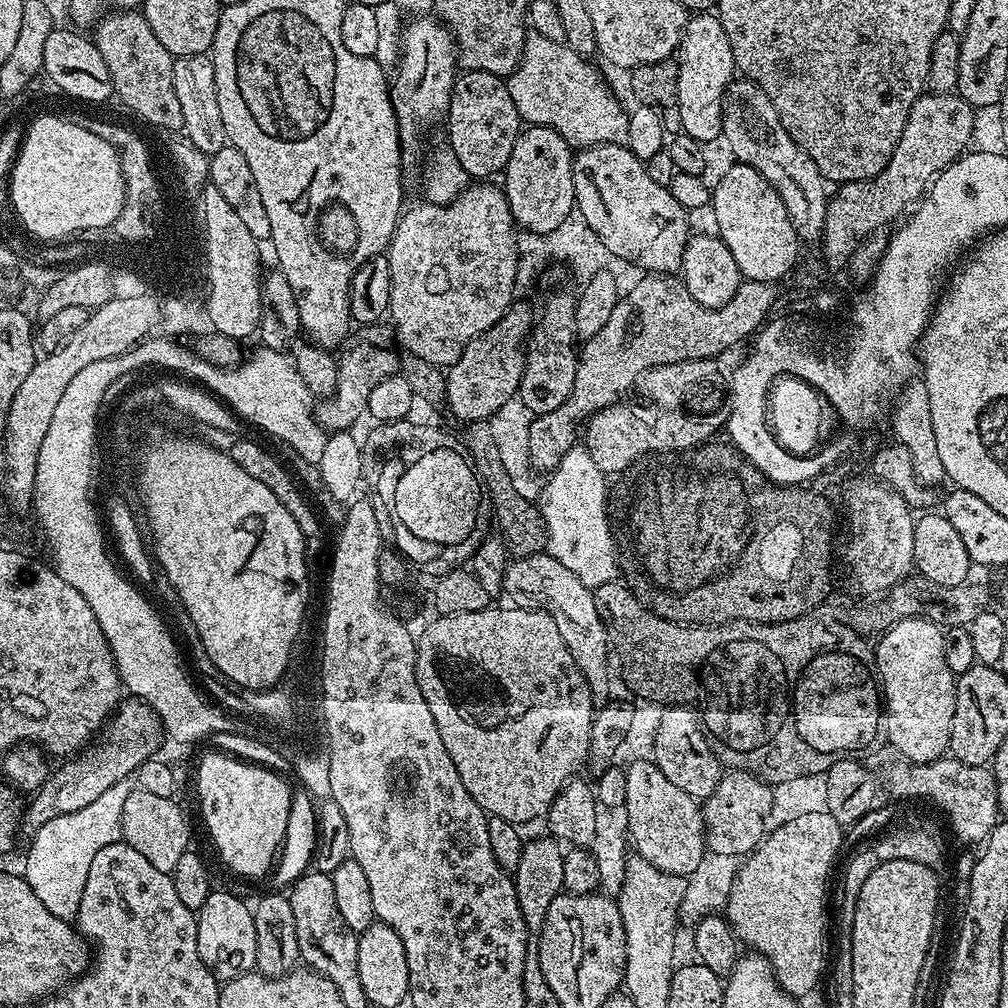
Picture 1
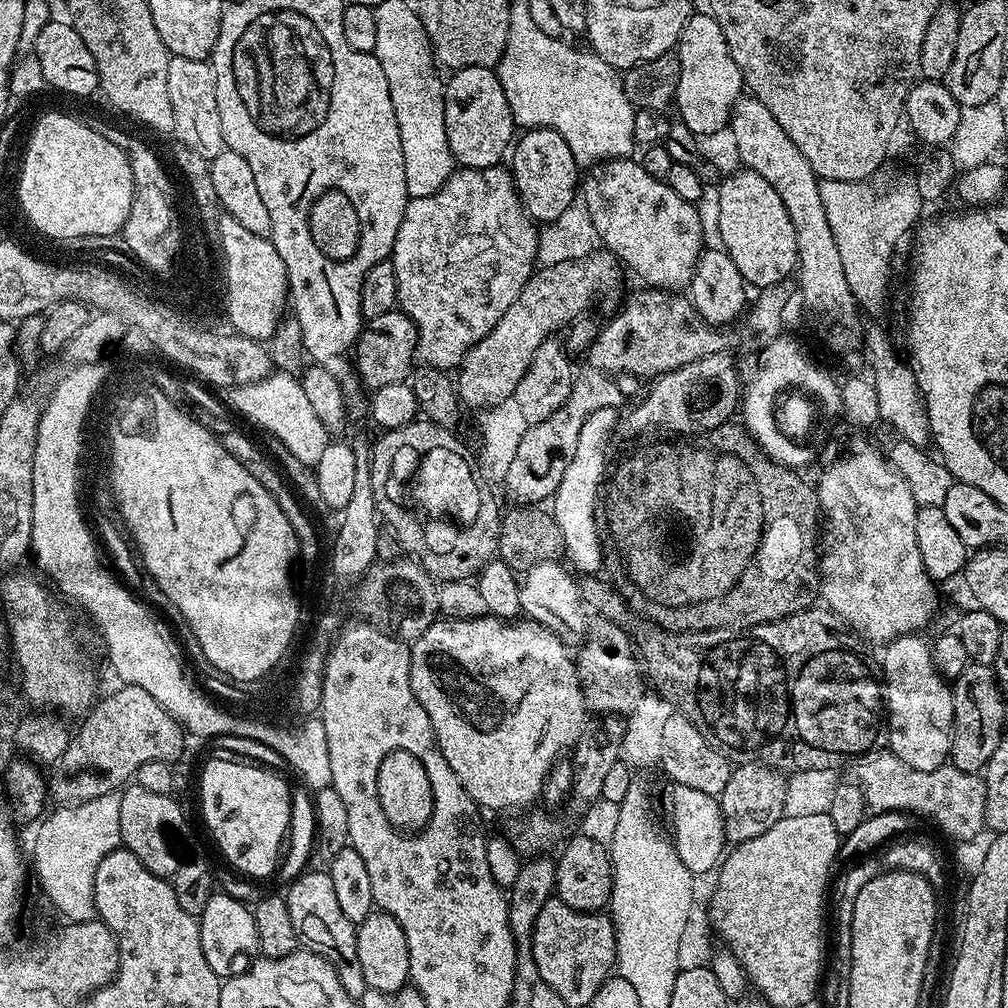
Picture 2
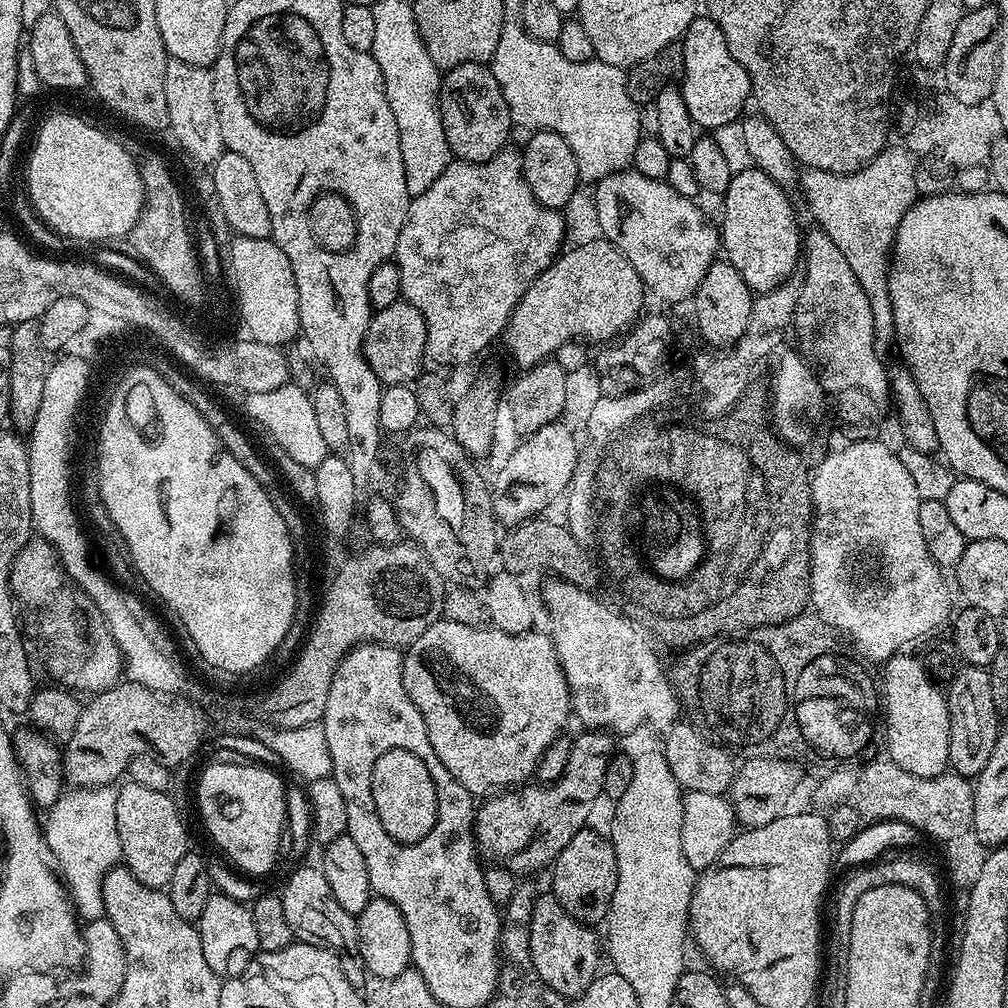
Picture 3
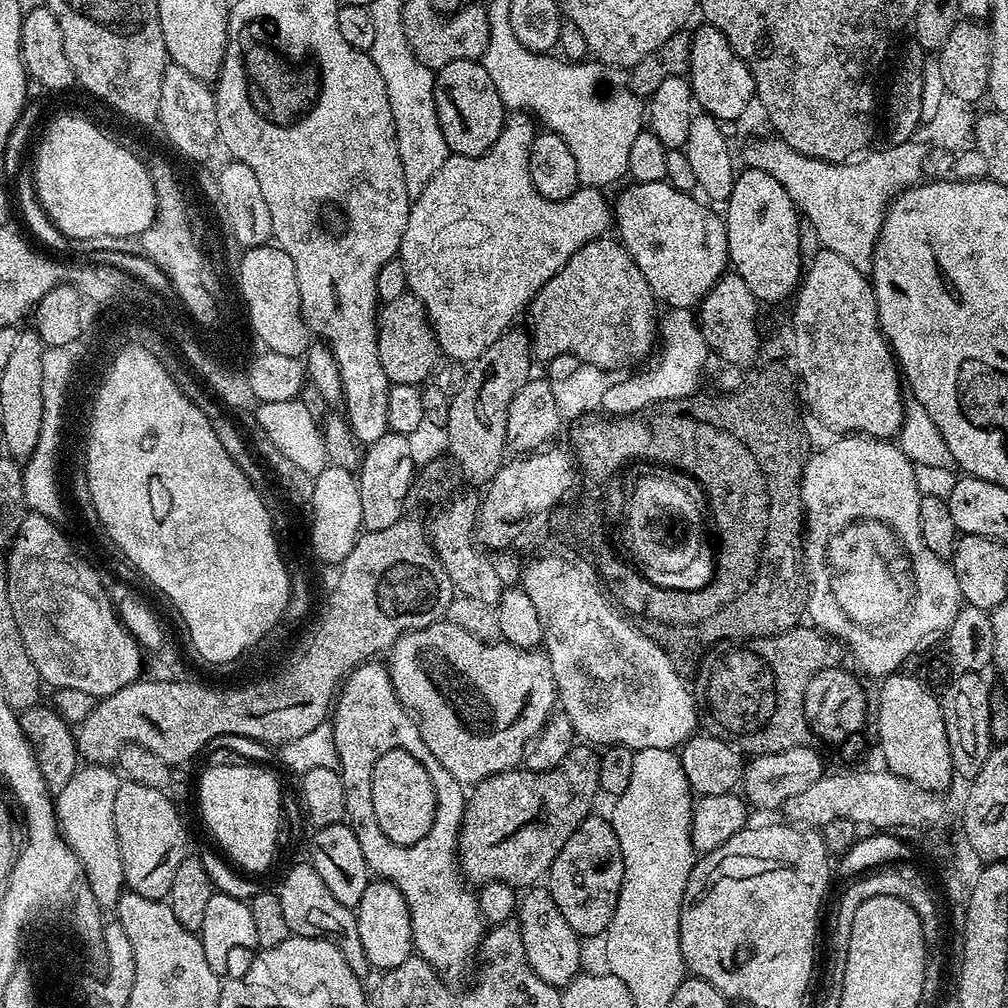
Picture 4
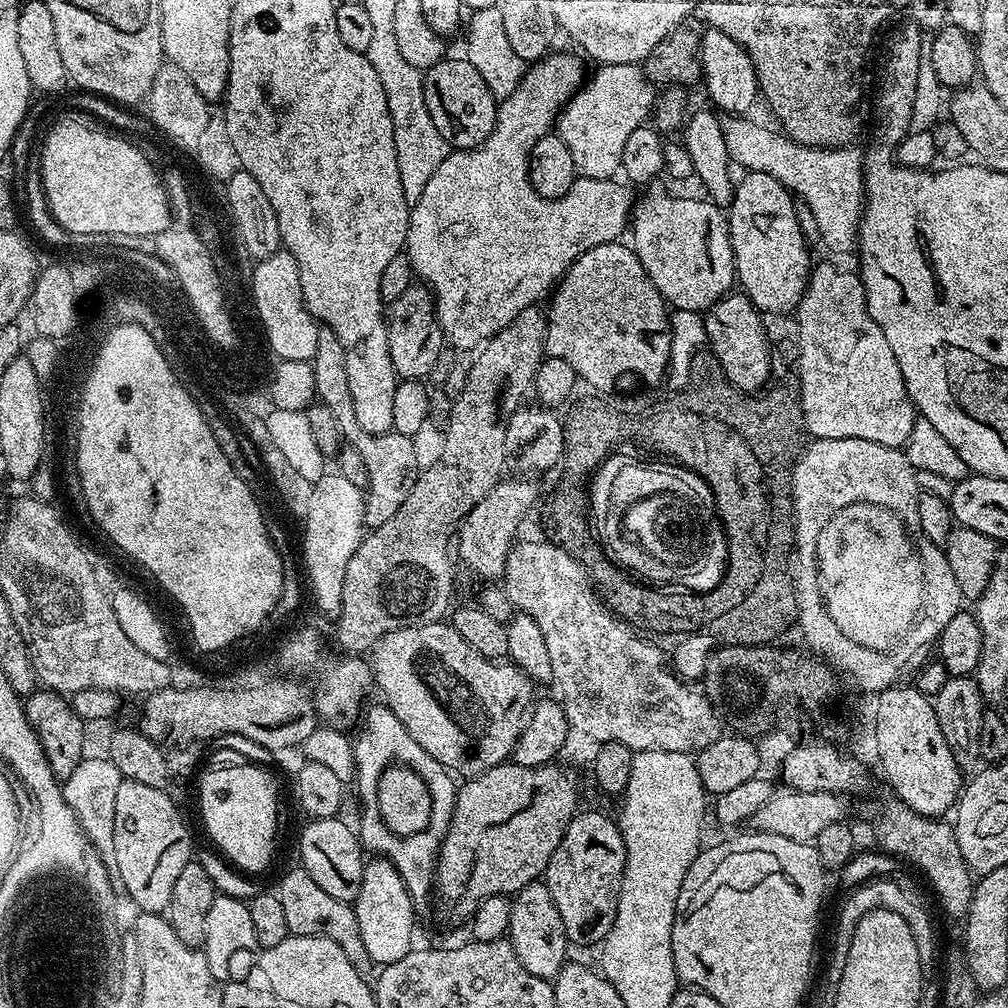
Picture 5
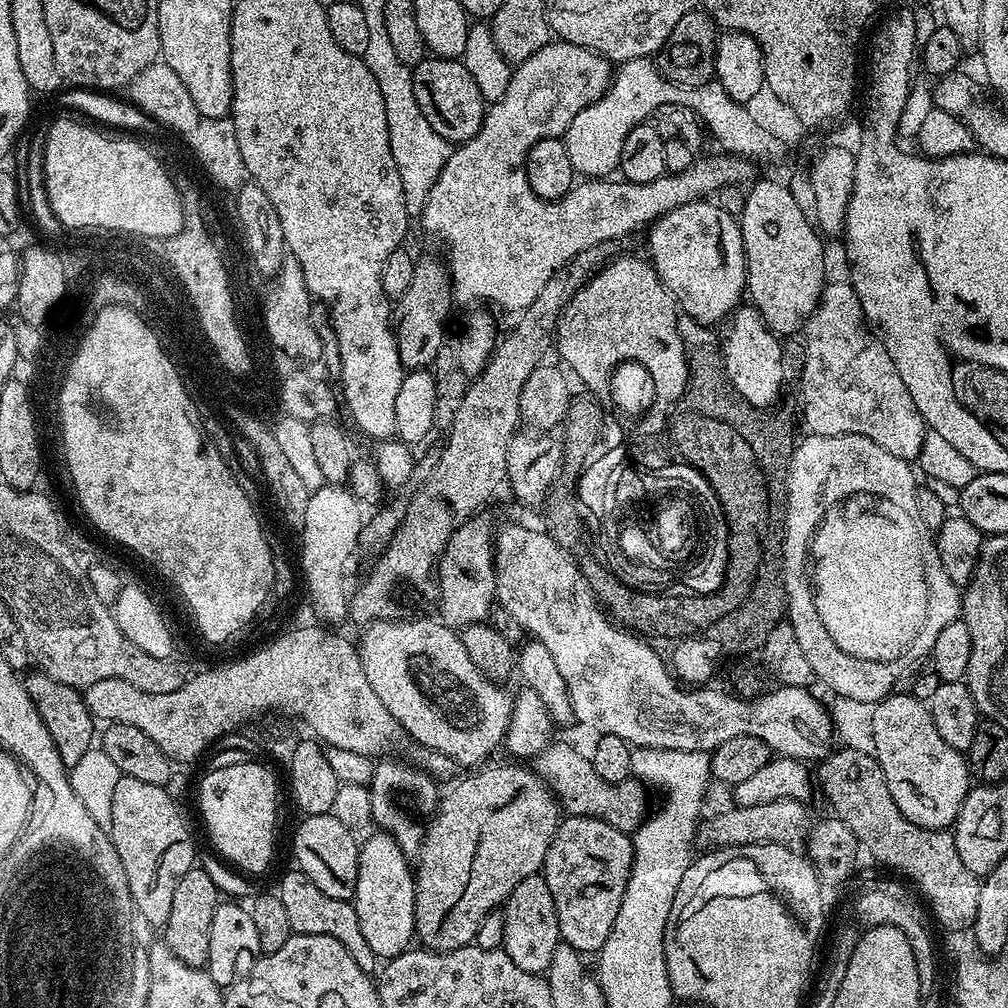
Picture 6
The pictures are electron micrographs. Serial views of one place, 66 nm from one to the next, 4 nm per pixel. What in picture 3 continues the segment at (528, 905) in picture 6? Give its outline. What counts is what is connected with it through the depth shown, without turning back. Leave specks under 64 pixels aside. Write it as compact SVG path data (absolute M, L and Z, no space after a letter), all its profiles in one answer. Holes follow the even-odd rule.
M551 894L537 895L534 902L534 914L530 918L530 958L534 962L534 970L538 970L538 974L542 978L542 982L546 982L546 986L550 986L550 990L554 990L560 996L565 998L575 998L581 996L586 990L586 986L590 986L590 982L596 979L600 964L600 956L602 960L602 952L596 949L596 936L591 927L586 924L579 924L566 909L557 902L555 896Z

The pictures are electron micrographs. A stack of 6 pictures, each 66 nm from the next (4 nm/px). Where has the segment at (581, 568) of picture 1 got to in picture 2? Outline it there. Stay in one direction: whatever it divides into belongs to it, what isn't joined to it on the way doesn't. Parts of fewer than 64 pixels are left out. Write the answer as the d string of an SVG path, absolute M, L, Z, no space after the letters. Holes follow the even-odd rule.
M603 408L594 410L590 418L582 426L582 434L578 438L578 450L574 450L574 458L570 458L570 466L566 466L566 474L562 474L562 482L555 496L550 500L550 511L564 539L564 553L567 563L572 565L576 556L594 556L594 560L604 559L604 549L600 543L600 531L596 525L596 505L606 480L604 472L604 450L608 444L608 435L618 428L617 409Z

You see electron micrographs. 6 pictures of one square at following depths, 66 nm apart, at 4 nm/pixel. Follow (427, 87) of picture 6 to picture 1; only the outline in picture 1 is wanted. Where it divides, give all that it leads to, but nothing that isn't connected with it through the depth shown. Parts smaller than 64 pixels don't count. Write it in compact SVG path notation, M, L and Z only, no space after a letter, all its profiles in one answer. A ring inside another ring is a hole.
M461 71L457 75L452 93L450 94L450 106L446 117L448 124L448 137L446 143L454 150L458 162L462 162L462 170L470 178L492 178L492 175L503 173L508 165L510 150L514 150L514 142L522 131L522 121L518 110L514 106L514 98L510 98L505 77L495 76L489 72Z

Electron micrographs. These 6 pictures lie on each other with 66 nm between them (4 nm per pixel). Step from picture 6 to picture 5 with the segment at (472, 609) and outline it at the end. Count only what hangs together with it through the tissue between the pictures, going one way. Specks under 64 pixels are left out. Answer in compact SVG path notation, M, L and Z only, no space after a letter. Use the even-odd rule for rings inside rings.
M501 479L494 490L490 490L490 494L486 494L486 498L482 498L482 502L478 502L478 506L474 506L474 510L461 520L454 540L454 552L459 563L461 560L478 579L484 580L480 582L496 582L503 577L508 552L517 539L516 531L524 515L536 504L536 488L528 481L531 479L508 479Z

